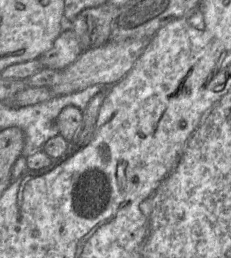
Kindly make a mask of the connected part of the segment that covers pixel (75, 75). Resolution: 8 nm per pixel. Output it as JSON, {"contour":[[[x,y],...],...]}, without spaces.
{"contour":[[[151,38],[108,41],[105,44],[84,51],[72,64],[56,73],[50,89],[56,96],[81,91],[94,84],[110,87],[119,82],[133,67],[136,60],[148,46]]]}

